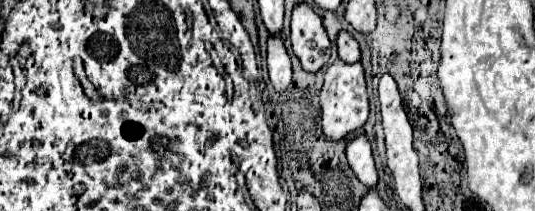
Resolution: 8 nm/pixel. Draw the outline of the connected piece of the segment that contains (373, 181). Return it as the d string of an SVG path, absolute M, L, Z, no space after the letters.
M363 135L349 141L349 145L347 145L347 161L349 161L353 173L357 175L357 179L367 189L373 189L377 185L377 171L375 171L375 163L373 163L371 145L367 143L367 139Z

